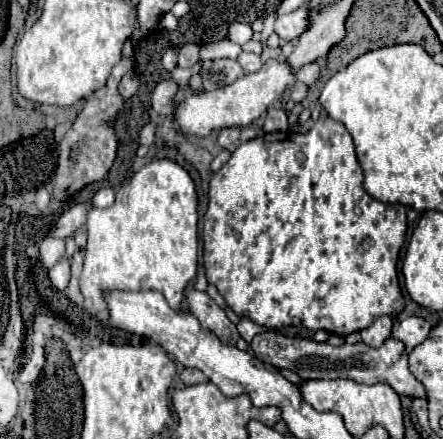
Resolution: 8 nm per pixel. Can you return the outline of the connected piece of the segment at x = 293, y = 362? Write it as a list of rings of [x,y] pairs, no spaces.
[[[264,331],[260,335],[254,335],[250,347],[254,349],[256,357],[264,363],[278,365],[278,369],[294,371],[304,381],[308,379],[352,379],[356,383],[374,385],[374,383],[388,383],[398,395],[408,397],[426,397],[424,385],[410,373],[408,369],[408,355],[404,351],[404,343],[396,339],[384,341],[382,347],[372,349],[364,343],[354,345],[340,345],[332,347],[328,343],[316,343],[314,339],[298,339],[298,337],[284,337],[282,333]]]

